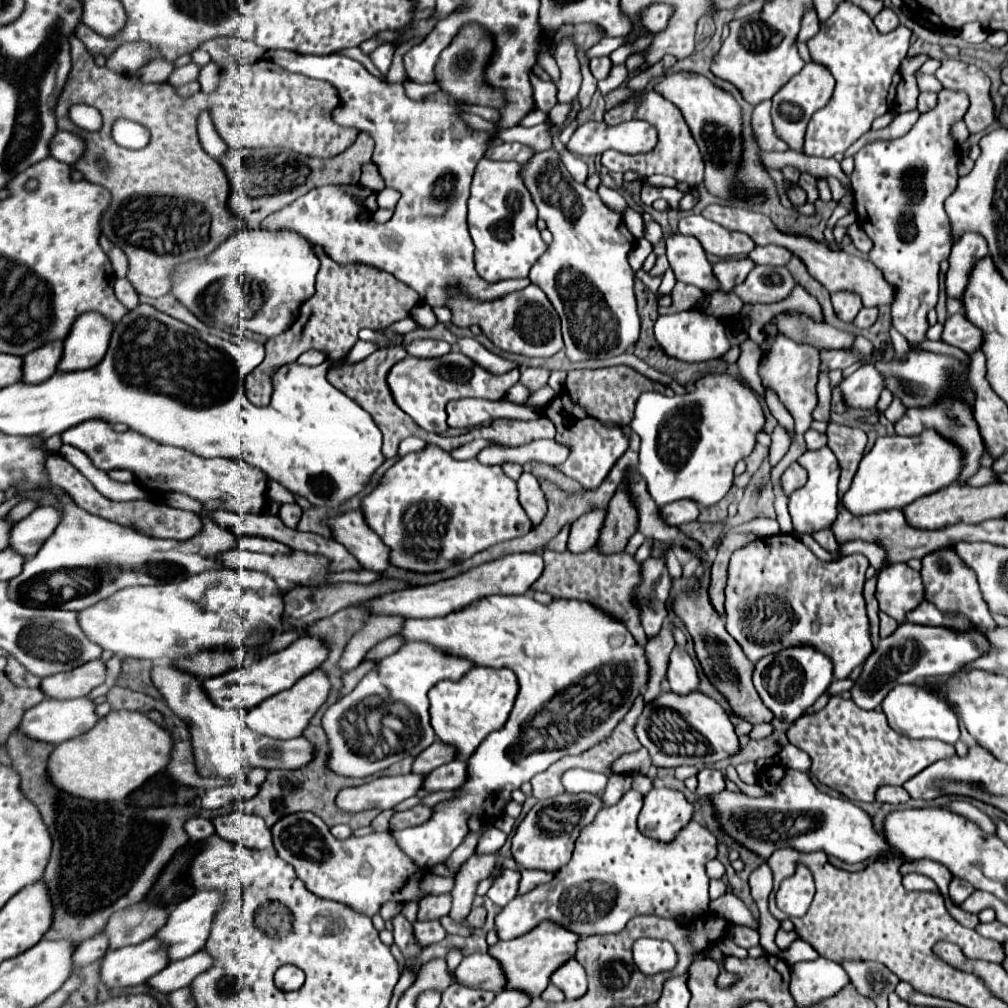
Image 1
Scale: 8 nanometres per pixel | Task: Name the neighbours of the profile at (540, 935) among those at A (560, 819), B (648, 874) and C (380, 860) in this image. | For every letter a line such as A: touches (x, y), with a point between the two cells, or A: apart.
A: apart
B: touches (539, 923)
C: apart

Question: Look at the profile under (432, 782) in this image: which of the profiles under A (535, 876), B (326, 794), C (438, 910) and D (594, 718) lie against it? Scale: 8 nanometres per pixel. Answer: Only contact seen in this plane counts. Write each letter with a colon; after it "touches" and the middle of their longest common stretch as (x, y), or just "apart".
A: apart
B: apart
C: apart
D: touches (468, 775)

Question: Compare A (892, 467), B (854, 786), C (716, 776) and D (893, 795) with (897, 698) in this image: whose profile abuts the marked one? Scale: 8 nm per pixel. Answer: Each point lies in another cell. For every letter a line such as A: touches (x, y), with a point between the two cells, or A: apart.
A: apart
B: touches (912, 737)
C: apart
D: apart

